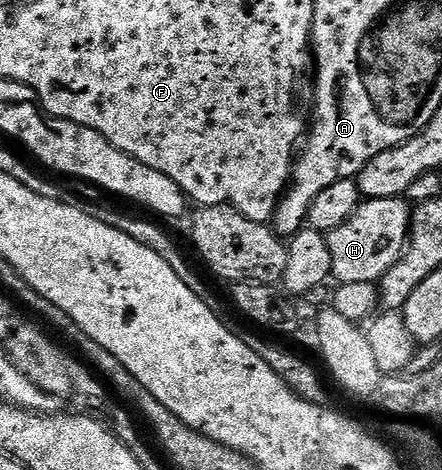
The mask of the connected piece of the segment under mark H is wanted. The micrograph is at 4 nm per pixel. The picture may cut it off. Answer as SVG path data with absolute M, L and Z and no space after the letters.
M402 197L366 199L355 214L327 239L331 250L332 279L338 285L353 282L376 283L399 260L408 243L412 207Z

